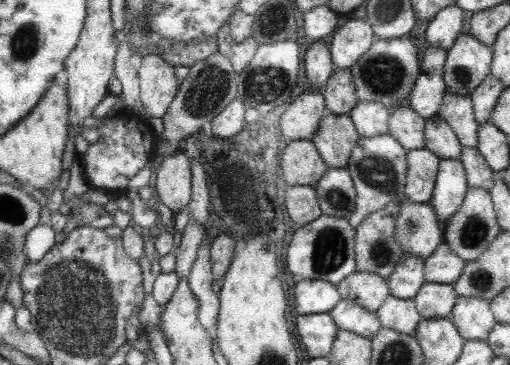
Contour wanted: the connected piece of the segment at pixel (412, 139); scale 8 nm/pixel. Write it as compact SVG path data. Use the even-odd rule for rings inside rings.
M409 105L394 109L390 119L390 134L397 138L404 150L423 149L426 144L426 121Z

